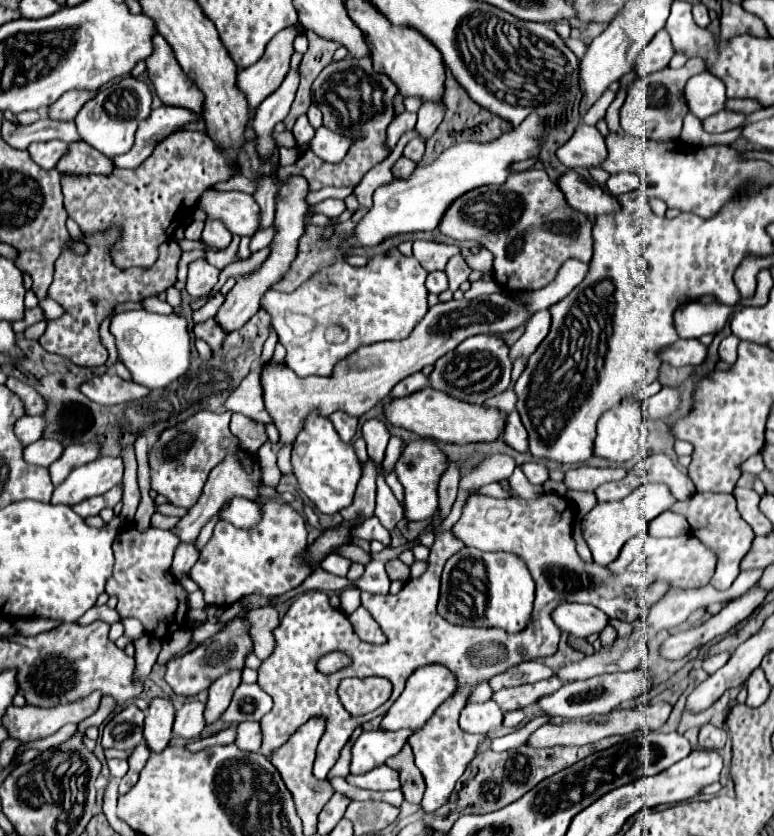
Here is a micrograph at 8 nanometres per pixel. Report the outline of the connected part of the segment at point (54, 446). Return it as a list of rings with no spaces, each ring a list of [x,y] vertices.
[[[40,439],[24,449],[24,459],[32,465],[50,467],[64,451],[64,445],[54,439]]]

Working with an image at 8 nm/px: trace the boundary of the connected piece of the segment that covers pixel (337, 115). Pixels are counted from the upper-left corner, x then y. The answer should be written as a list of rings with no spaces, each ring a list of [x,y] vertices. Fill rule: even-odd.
[[[346,55],[342,61],[332,61],[316,77],[316,81],[312,85],[314,103],[322,111],[324,125],[328,129],[336,129],[338,133],[348,133],[350,137],[356,137],[356,133],[360,133],[360,137],[364,137],[364,141],[356,141],[356,145],[352,145],[352,149],[348,151],[348,157],[344,157],[344,161],[340,161],[340,163],[326,163],[311,150],[306,150],[294,165],[280,169],[280,179],[284,181],[284,179],[288,179],[292,175],[302,175],[308,181],[310,191],[318,191],[318,189],[328,187],[328,185],[334,185],[334,187],[346,187],[346,185],[354,187],[354,185],[358,185],[362,181],[364,173],[368,173],[368,169],[372,169],[374,165],[384,161],[388,157],[388,153],[390,153],[386,149],[386,145],[384,145],[384,139],[386,139],[386,127],[392,123],[392,101],[394,101],[396,93],[398,93],[396,85],[388,77],[384,77],[384,75],[380,75],[380,73],[376,73],[372,69],[370,57],[356,59],[352,55]],[[362,71],[368,77],[372,77],[376,81],[376,85],[380,87],[380,91],[382,91],[380,109],[374,109],[372,99],[368,99],[368,101],[362,99],[362,93],[360,93]],[[340,79],[350,79],[350,83],[346,85]]]

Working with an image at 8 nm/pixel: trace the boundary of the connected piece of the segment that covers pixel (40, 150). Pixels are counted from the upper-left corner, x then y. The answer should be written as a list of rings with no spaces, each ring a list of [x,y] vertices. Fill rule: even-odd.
[[[48,141],[48,143],[32,143],[28,147],[28,153],[32,153],[32,159],[44,167],[54,169],[56,163],[68,153],[68,143],[64,141]]]

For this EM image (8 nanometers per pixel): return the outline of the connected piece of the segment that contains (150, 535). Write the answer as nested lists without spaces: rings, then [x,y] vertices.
[[[126,523],[126,529],[114,541],[114,575],[108,579],[106,593],[118,597],[116,611],[122,617],[136,617],[144,623],[146,633],[162,639],[168,633],[178,631],[186,623],[188,613],[188,593],[180,587],[180,583],[170,573],[170,563],[174,549],[178,545],[178,537],[172,531],[150,527],[146,533],[140,533],[134,523]]]

